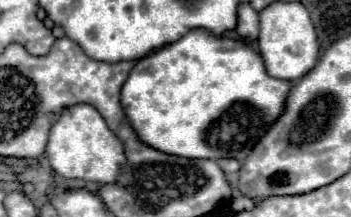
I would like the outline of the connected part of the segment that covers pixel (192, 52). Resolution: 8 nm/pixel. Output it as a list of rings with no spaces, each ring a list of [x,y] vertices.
[[[196,28],[178,42],[168,44],[144,56],[130,72],[122,86],[122,108],[140,140],[160,152],[184,158],[236,158],[242,162],[270,126],[282,116],[286,98],[292,88],[290,80],[268,76],[262,56],[242,40],[230,40]]]

